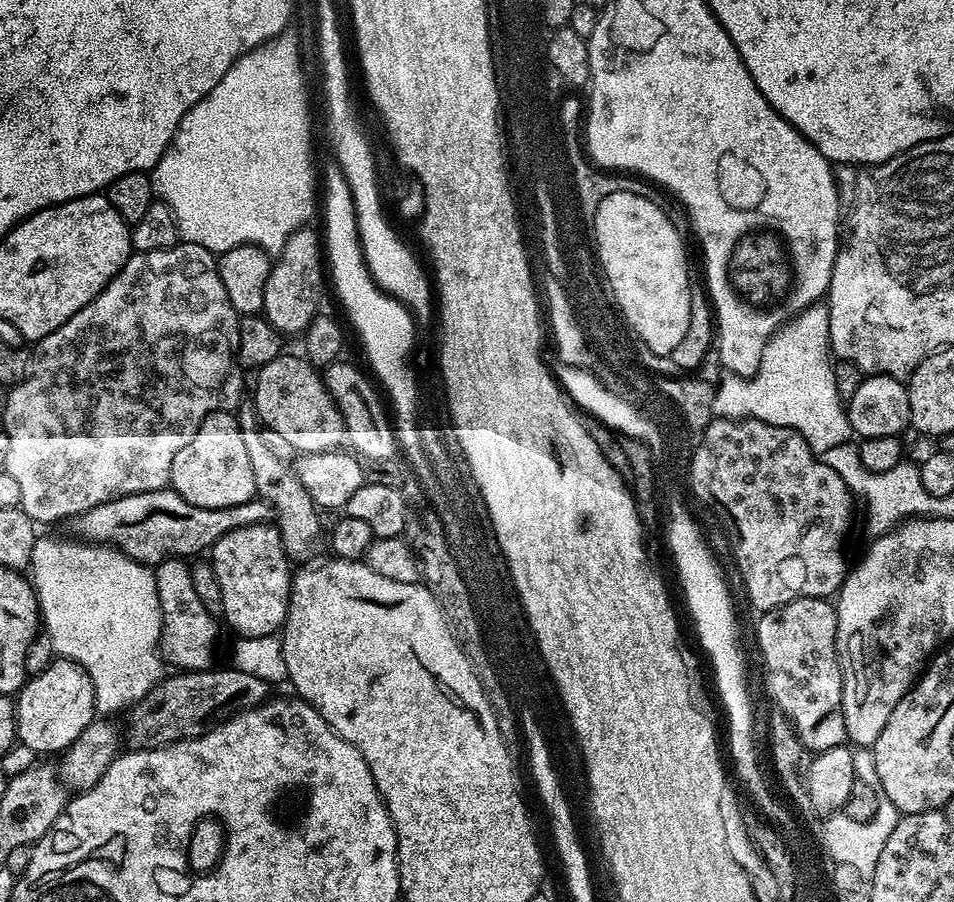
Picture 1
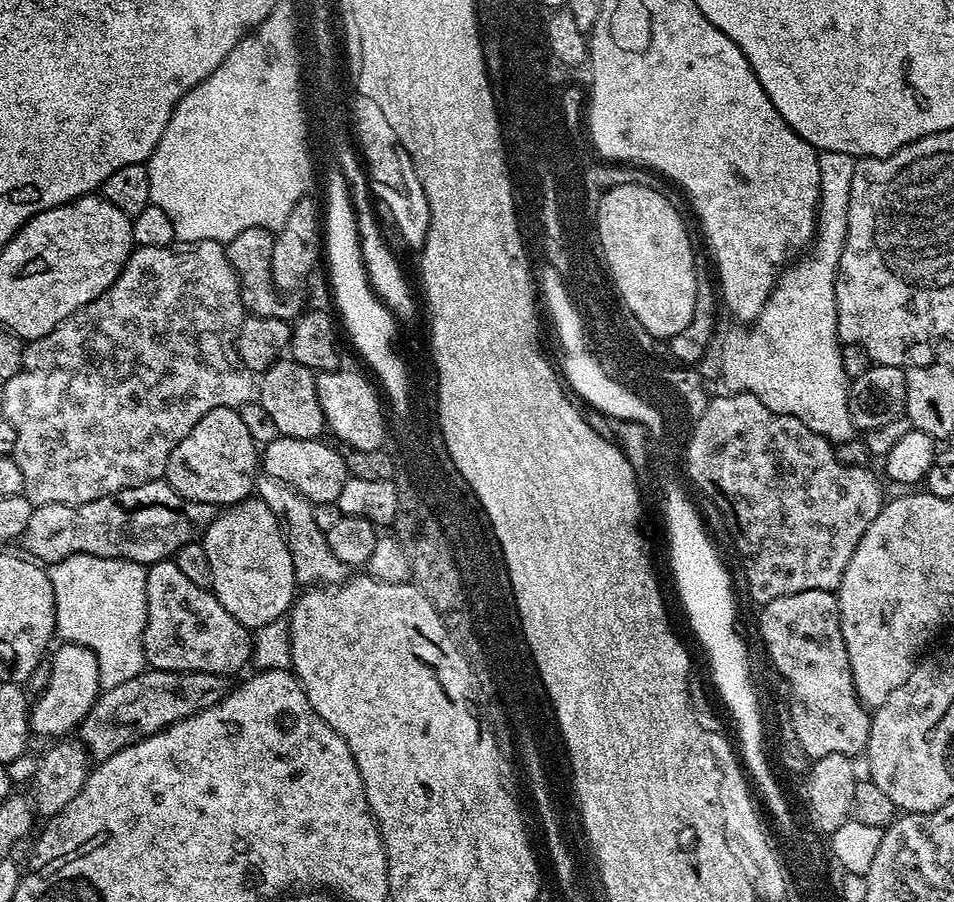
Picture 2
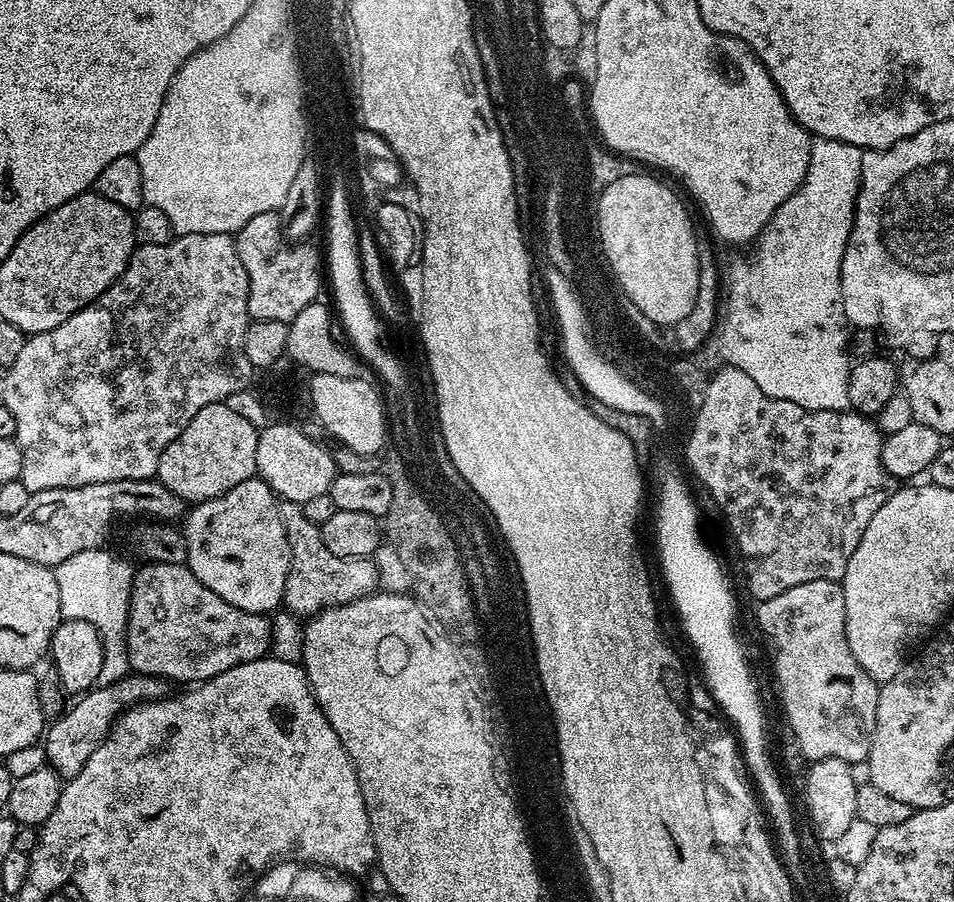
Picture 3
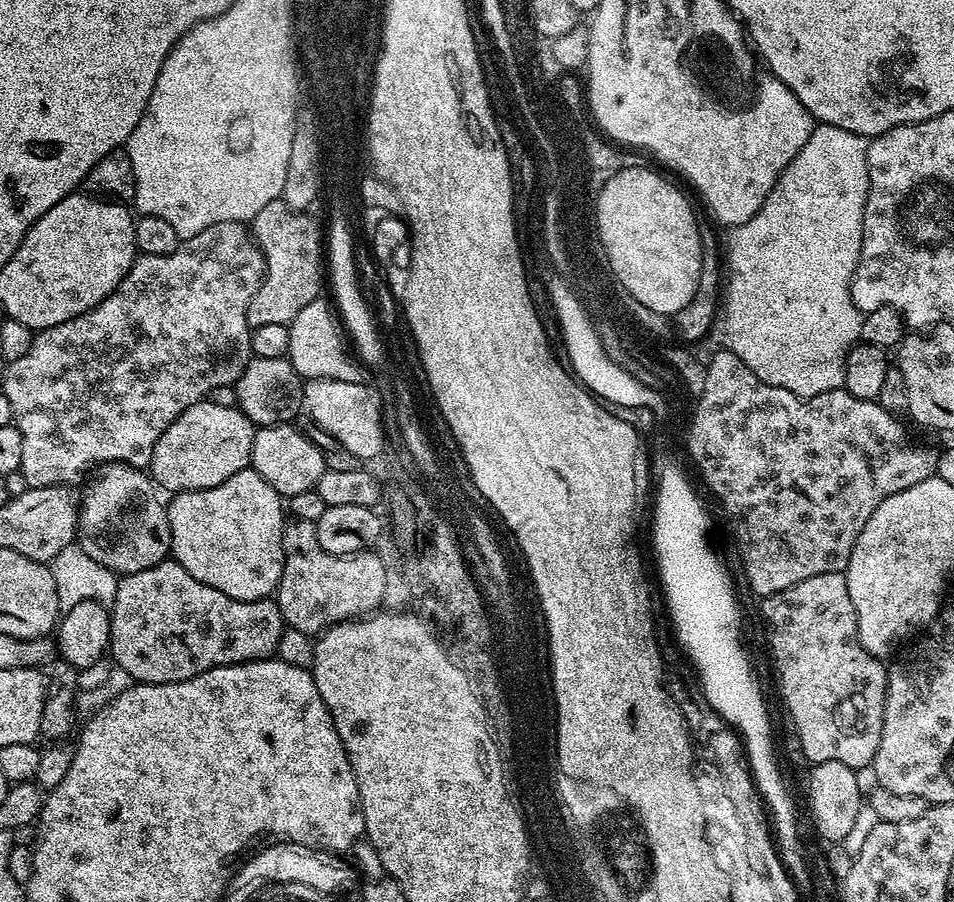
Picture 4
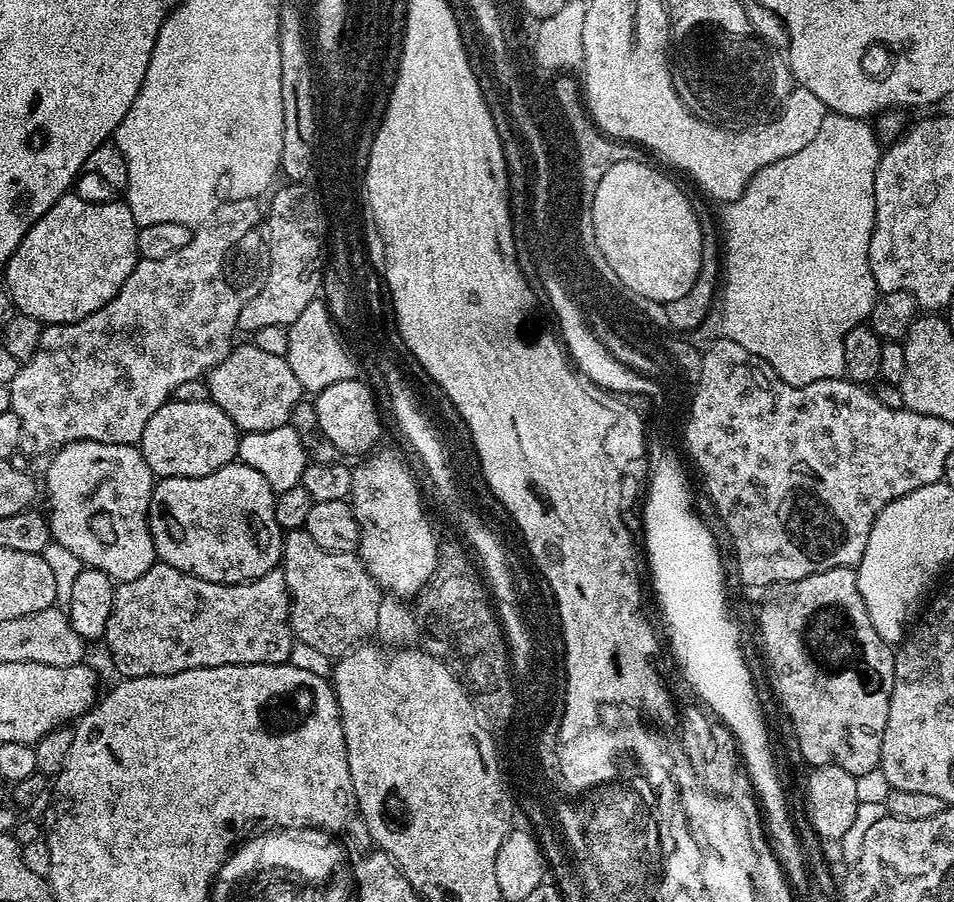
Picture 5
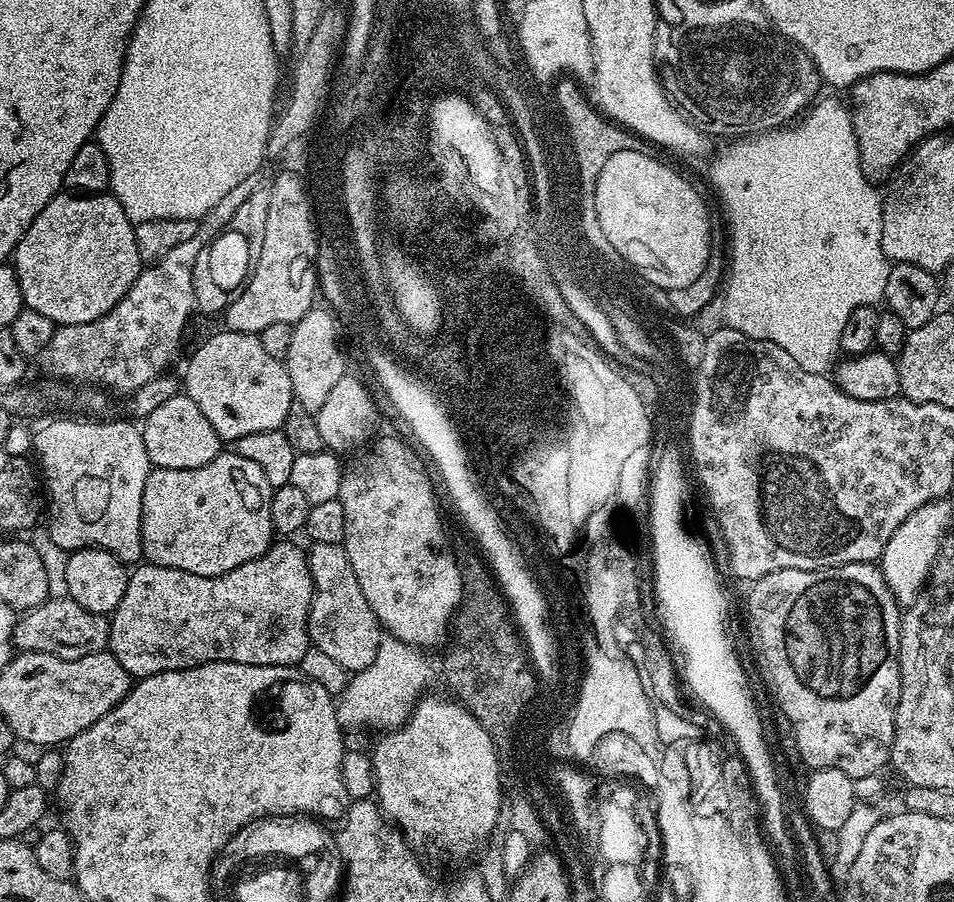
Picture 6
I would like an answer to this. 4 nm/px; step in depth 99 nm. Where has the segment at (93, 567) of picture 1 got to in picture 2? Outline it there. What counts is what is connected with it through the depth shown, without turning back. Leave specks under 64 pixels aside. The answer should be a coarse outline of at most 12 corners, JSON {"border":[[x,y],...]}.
{"border":[[51,565],[55,635],[101,689],[145,671],[145,565]]}

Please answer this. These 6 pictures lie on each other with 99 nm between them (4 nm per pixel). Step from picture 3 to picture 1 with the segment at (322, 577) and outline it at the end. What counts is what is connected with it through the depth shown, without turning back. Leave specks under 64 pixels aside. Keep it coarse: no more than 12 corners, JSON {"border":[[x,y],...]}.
{"border":[[251,403],[238,409],[256,496],[292,562],[315,557],[320,512],[293,465],[266,446]]}

